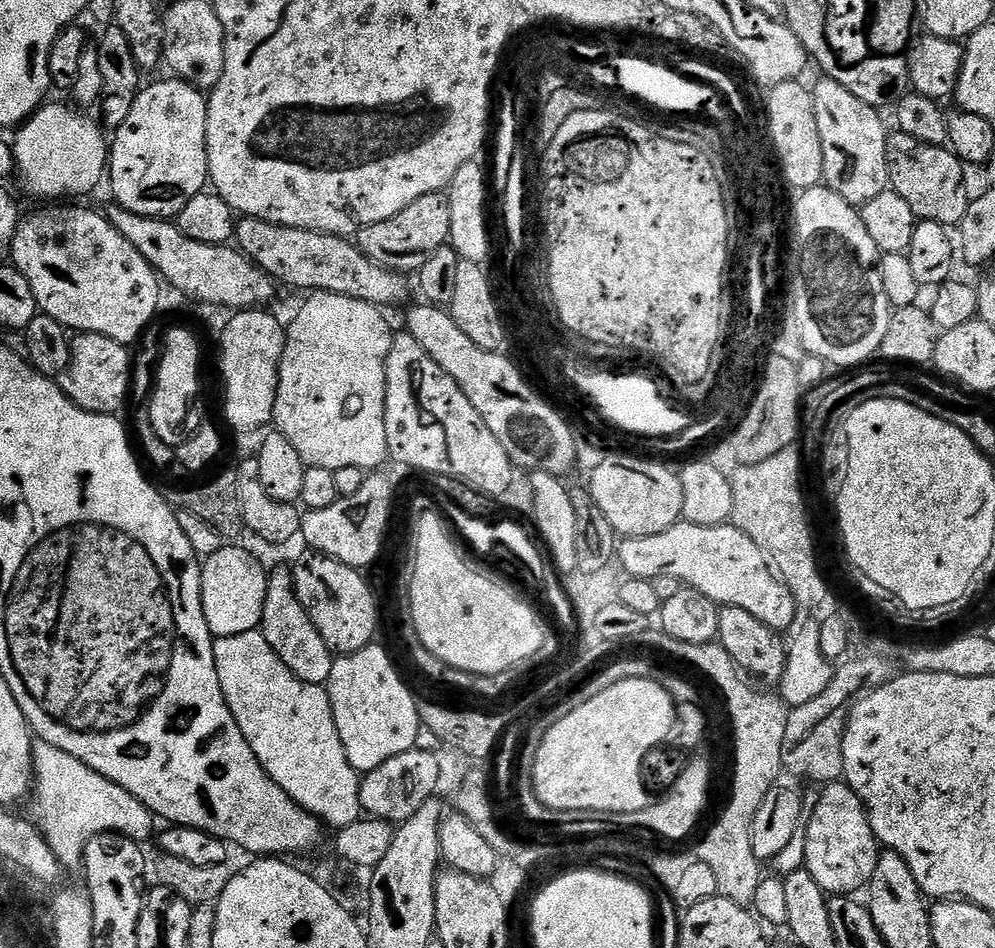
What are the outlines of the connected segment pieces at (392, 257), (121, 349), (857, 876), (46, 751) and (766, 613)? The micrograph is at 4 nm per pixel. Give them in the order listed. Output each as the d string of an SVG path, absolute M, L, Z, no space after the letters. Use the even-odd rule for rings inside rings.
M435 192L418 198L418 202L410 202L410 206L402 210L402 214L386 218L386 222L374 222L374 226L360 229L358 246L383 268L390 268L401 274L416 274L426 262L426 258L434 254L434 250L449 243L451 235L450 202L444 192Z
M93 332L77 333L71 339L71 366L68 371L73 392L71 399L88 412L100 415L117 415L120 413L130 386L129 349L105 335Z
M833 782L823 785L817 795L817 804L810 810L806 820L806 862L804 867L818 882L818 886L828 896L852 896L856 891L867 889L868 883L872 880L874 866L878 862L881 849L872 821L868 819L868 809L858 798L858 794L847 782Z
M33 743L32 771L34 791L30 796L31 819L65 869L81 867L84 848L95 835L117 832L132 840L146 842L158 825L157 817L141 800L134 798L134 794L110 782L90 766L78 762L78 758L58 750L58 746Z
M681 522L662 534L630 536L621 539L618 544L618 568L625 577L634 580L651 581L658 578L658 574L671 574L672 577L680 580L681 585L700 591L717 606L726 604L738 606L746 610L746 614L754 614L758 622L766 622L766 626L777 630L785 630L784 628L788 627L791 629L797 623L796 599L792 597L790 589L785 586L784 581L769 564L768 557L746 533L728 524L720 524L717 528L707 528Z

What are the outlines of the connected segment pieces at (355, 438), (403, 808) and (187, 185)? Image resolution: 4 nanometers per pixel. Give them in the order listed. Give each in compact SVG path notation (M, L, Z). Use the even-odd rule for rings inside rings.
M312 292L309 300L300 308L300 313L286 328L284 341L284 357L280 363L280 381L278 382L278 398L276 399L275 427L298 450L307 467L322 466L331 472L342 470L346 466L358 466L365 470L376 470L381 467L383 460L389 459L388 443L386 442L386 422L384 421L384 407L386 406L386 358L390 354L390 346L394 335L394 328L388 325L381 309L375 304L367 304L354 298L346 298L342 294L333 292Z
M422 748L395 755L375 770L365 773L360 785L361 807L375 819L401 824L409 820L435 794L440 782L440 762L437 756Z
M171 78L172 80L160 80L157 84L141 87L139 94L136 96L134 106L130 106L130 114L126 117L126 122L115 129L114 136L116 141L112 140L110 144L110 176L112 172L112 192L115 203L121 204L126 210L134 214L143 216L158 216L161 218L175 218L180 215L182 206L190 202L197 194L205 191L208 179L208 151L206 150L206 118L208 117L208 102L205 93L192 84L187 84L185 80Z

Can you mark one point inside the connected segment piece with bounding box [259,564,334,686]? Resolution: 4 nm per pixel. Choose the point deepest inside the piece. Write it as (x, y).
(284, 623)

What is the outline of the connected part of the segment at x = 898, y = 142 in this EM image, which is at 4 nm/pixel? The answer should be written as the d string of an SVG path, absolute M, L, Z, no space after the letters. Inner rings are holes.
M896 130L888 137L886 162L891 191L897 192L910 205L917 221L929 220L945 226L959 226L962 218L966 218L970 203L968 188L964 185L966 165L947 147L918 142L918 138L910 138L910 134Z

